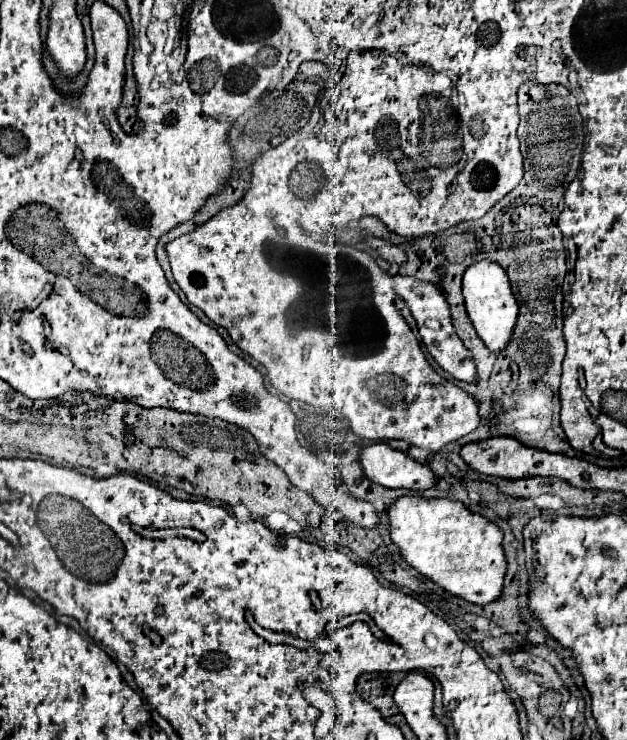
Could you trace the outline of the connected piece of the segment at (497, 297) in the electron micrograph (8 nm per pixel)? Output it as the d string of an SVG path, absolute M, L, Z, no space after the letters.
M476 262L464 272L462 292L466 298L468 316L476 328L478 336L492 352L498 354L500 350L504 350L504 346L508 346L514 326L516 326L516 318L518 318L518 302L512 294L506 272L502 270L502 266L498 266L494 262Z

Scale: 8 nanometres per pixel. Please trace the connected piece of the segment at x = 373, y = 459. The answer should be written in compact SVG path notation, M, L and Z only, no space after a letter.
M372 444L364 448L360 464L366 478L384 488L428 490L438 482L436 474L428 466L388 444Z

